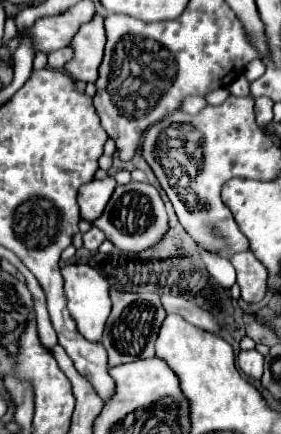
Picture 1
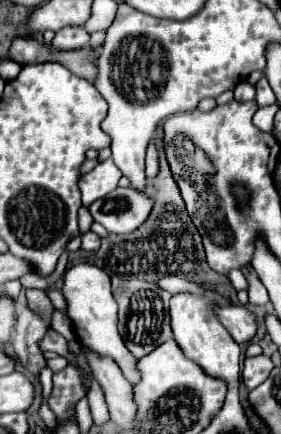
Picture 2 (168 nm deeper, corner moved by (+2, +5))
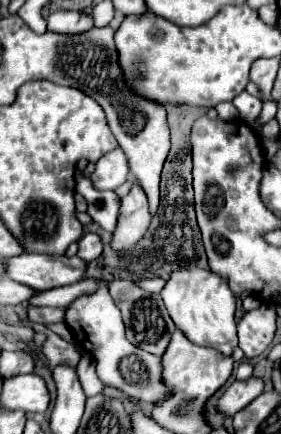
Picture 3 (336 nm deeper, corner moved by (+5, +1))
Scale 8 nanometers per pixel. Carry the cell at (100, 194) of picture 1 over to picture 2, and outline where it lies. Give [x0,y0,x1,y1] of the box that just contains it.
[79,158,121,206]

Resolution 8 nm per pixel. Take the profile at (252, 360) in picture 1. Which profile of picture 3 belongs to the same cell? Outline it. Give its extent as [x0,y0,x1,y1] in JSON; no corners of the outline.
[220,376,264,414]

